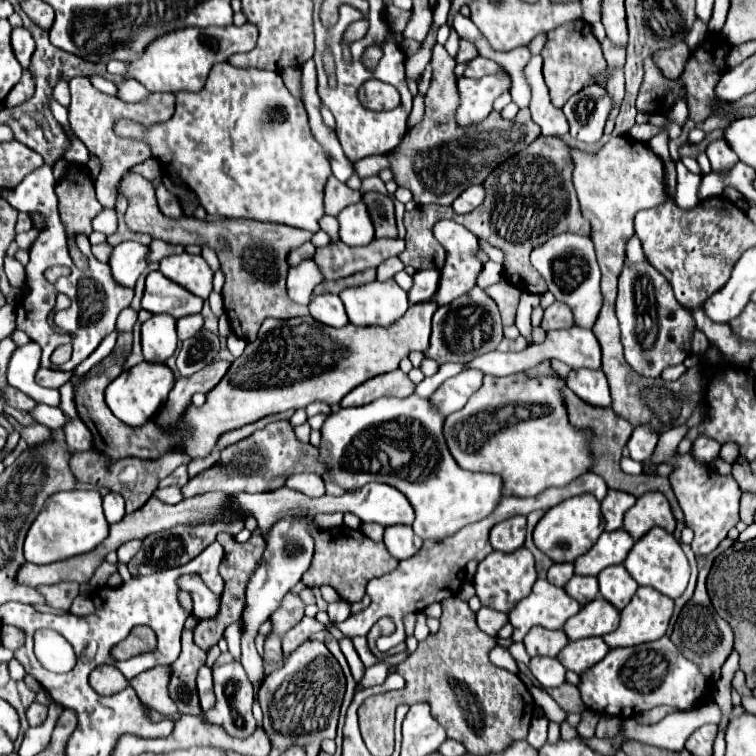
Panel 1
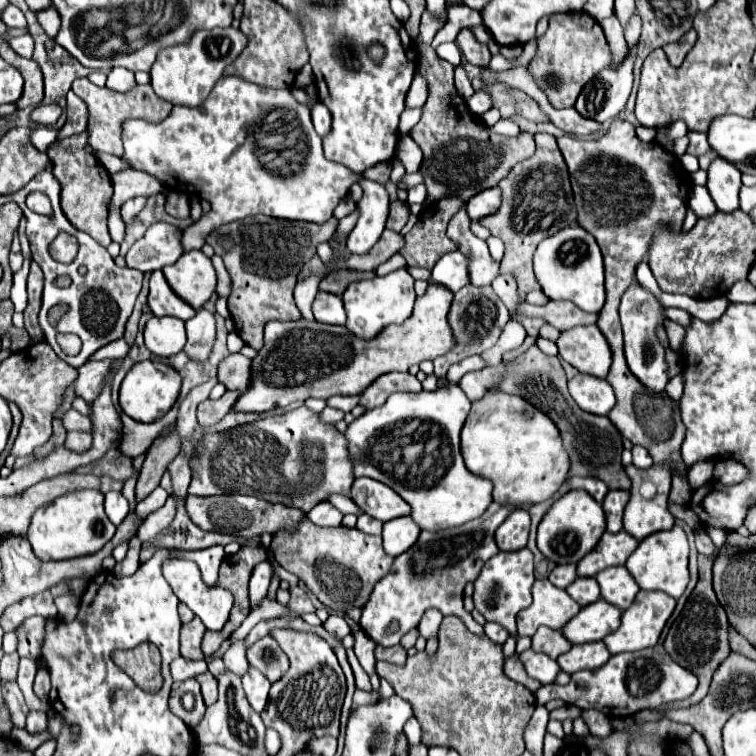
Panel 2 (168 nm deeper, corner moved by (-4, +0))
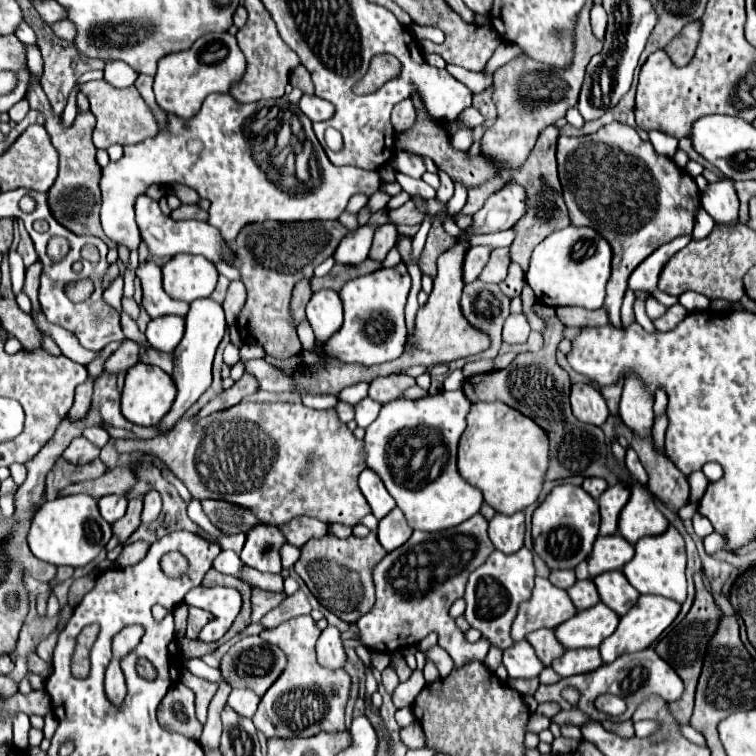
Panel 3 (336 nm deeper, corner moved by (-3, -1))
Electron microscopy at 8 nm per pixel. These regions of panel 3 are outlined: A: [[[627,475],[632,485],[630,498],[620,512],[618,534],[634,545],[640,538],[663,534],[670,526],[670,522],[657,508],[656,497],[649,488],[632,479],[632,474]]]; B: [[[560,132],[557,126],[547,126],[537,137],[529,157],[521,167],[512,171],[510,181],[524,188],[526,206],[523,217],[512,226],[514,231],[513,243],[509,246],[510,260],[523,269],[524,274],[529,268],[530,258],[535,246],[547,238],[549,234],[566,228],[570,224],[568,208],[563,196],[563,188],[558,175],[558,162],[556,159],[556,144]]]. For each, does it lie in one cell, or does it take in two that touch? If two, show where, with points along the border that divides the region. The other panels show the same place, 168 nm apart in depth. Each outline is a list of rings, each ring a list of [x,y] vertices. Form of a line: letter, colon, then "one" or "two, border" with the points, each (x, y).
A: one
B: one

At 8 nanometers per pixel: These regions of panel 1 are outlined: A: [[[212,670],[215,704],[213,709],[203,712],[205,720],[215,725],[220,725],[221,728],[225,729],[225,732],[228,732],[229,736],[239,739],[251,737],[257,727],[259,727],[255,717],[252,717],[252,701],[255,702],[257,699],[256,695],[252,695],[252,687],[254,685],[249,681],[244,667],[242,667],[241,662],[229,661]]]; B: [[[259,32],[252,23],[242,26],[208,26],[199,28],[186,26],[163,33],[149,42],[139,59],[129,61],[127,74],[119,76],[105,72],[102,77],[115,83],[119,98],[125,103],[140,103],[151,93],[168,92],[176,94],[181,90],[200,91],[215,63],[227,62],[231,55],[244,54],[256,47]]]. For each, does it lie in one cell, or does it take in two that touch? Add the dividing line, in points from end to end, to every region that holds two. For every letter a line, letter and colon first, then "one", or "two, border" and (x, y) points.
A: one
B: two, border (116, 85), (128, 78), (134, 78), (151, 92)

